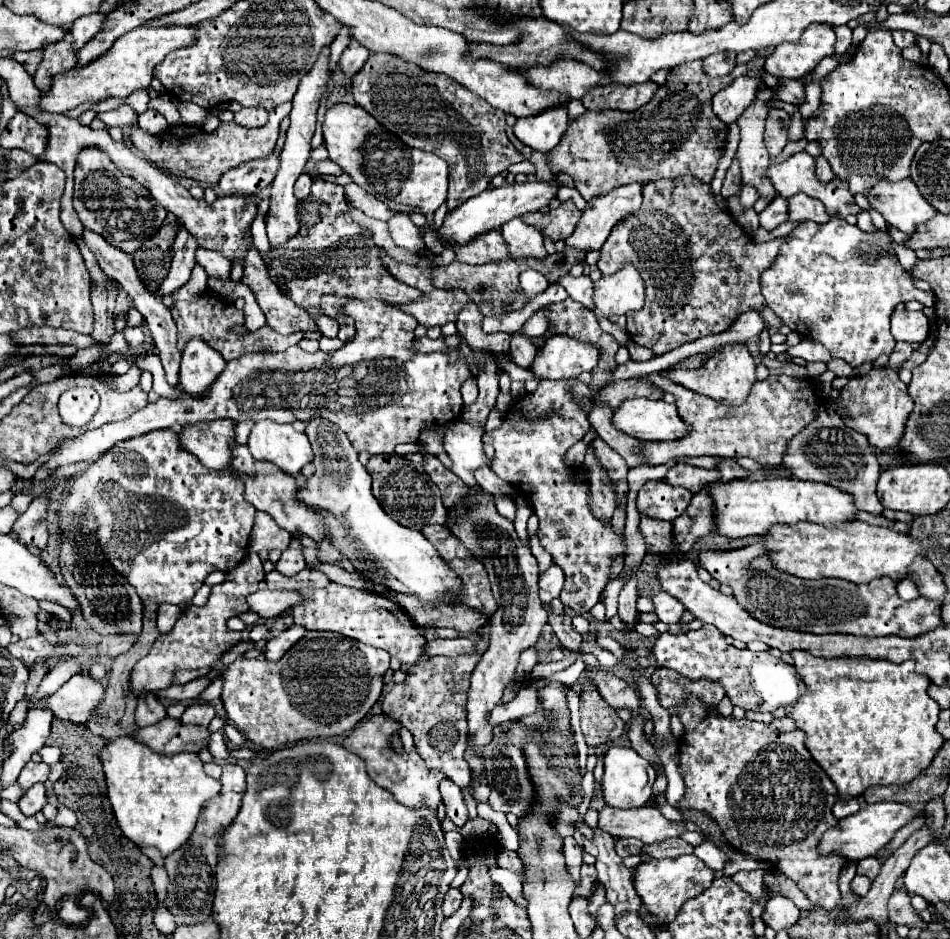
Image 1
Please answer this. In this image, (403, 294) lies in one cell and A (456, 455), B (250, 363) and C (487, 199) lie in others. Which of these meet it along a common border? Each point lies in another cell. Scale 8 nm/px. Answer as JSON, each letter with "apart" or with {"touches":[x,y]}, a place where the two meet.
{"A":"apart","B":{"touches":[375,298]},"C":"apart"}

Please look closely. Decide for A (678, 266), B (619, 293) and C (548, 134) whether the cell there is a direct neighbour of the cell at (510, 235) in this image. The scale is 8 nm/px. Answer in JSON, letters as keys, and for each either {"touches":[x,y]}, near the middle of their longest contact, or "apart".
{"A":"apart","B":"apart","C":"apart"}

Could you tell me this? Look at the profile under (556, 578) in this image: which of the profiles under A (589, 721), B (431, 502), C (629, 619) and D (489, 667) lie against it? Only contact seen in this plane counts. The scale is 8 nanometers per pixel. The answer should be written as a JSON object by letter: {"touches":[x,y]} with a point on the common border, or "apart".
{"A":"apart","B":"apart","C":"apart","D":{"touches":[538,588]}}

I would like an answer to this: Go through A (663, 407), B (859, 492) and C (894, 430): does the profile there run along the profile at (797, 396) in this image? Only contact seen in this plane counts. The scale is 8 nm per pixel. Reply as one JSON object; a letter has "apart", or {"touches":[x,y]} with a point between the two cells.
{"A":{"touches":[680,437]},"B":{"touches":[799,433]},"C":"apart"}

